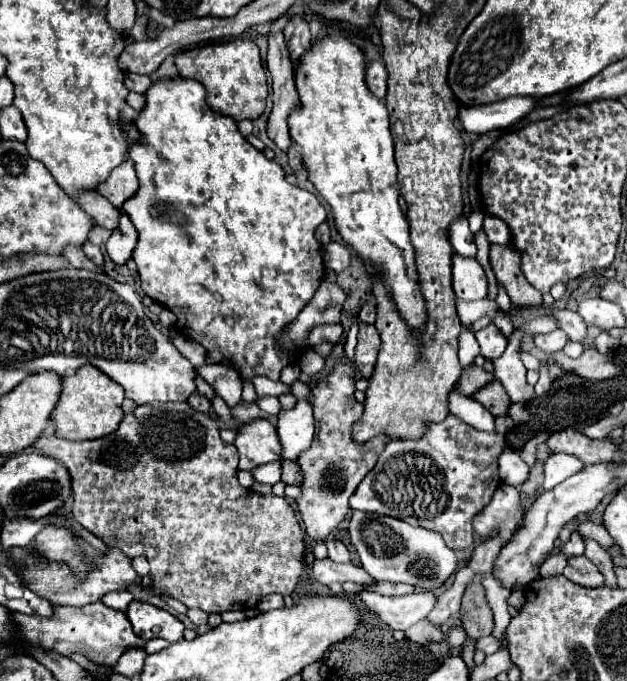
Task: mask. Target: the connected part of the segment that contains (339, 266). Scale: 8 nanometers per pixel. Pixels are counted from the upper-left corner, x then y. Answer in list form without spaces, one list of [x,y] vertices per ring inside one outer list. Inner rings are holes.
[[[330,242],[322,250],[322,258],[324,258],[326,268],[330,268],[334,272],[342,272],[350,264],[350,250],[344,244]]]

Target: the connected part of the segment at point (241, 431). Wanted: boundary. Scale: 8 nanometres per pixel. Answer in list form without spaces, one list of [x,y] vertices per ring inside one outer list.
[[[258,418],[236,430],[236,448],[240,456],[240,470],[252,470],[260,464],[280,460],[280,440],[276,426],[270,420]]]

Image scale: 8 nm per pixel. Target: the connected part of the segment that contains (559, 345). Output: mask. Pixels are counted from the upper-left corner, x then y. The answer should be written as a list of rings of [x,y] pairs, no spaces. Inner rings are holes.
[[[554,330],[554,332],[548,332],[548,334],[536,334],[534,336],[534,342],[538,348],[542,348],[544,352],[558,352],[566,346],[568,342],[568,336],[562,332],[562,330]]]

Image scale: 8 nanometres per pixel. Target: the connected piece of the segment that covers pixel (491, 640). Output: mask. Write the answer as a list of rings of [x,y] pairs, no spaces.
[[[484,636],[484,638],[480,638],[480,640],[478,640],[476,648],[484,650],[486,654],[492,654],[492,652],[496,652],[496,650],[500,648],[500,642],[498,642],[494,636]]]

